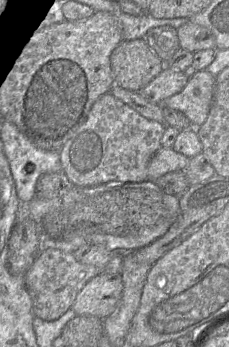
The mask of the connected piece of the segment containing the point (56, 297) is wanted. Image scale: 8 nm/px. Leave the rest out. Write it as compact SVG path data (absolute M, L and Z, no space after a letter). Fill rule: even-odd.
M47 248L40 251L24 275L25 285L32 300L34 315L46 321L59 319L71 309L77 294L90 279L105 271L119 271L122 262L123 258L115 259L112 267L100 269L97 266L78 261L72 253L60 249Z

